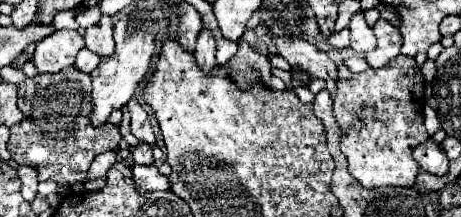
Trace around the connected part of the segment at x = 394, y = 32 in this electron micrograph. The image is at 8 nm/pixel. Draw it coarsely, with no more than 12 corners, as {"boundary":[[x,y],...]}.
{"boundary":[[387,20],[373,26],[377,48],[365,56],[383,68],[401,54],[403,36]]}

